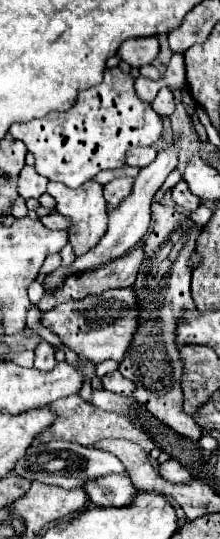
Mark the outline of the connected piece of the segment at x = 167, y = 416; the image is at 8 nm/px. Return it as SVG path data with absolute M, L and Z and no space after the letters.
M154 204L152 214L154 226L142 240L146 262L142 262L142 270L138 272L138 278L134 282L142 324L146 326L138 328L138 334L134 336L134 346L130 348L130 354L126 354L118 370L122 376L130 378L136 384L134 398L142 402L148 412L152 412L174 432L198 442L202 430L196 424L194 416L188 416L182 410L182 362L178 362L178 348L174 346L174 322L178 322L182 310L194 310L194 300L190 296L190 258L196 250L196 240L202 228L198 228L198 224L188 214L176 210L174 206Z

